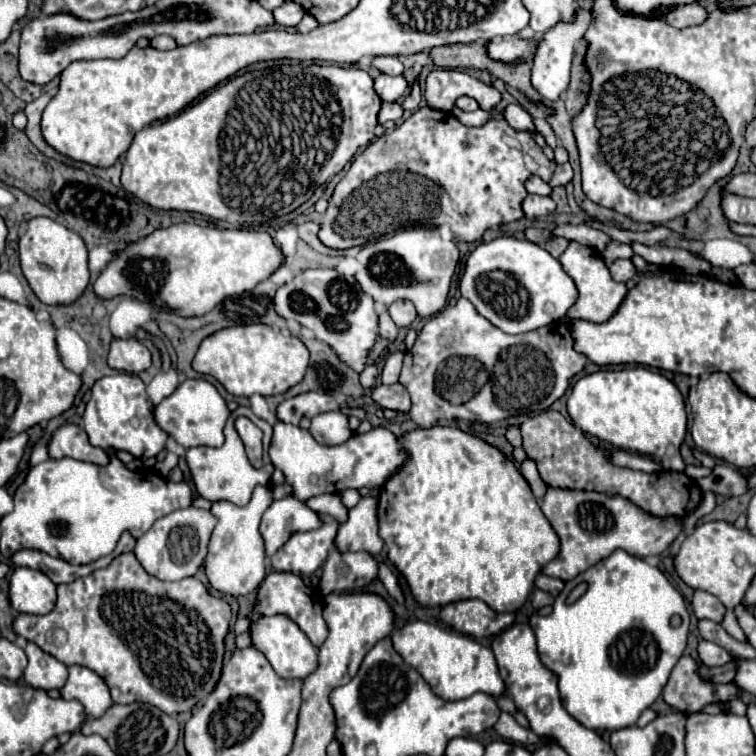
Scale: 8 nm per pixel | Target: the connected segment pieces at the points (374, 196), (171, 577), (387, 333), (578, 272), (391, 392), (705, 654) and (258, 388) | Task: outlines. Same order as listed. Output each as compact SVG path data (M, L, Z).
M421 107L417 109L417 113L413 113L407 121L403 121L395 131L391 133L385 133L383 137L375 139L363 153L359 153L355 159L353 159L353 165L351 169L347 171L347 175L339 181L339 185L335 187L333 191L333 197L329 201L329 209L323 217L323 223L321 223L321 231L319 231L319 239L327 245L327 247L333 247L333 249L347 249L347 247L355 247L355 245L365 245L369 241L375 241L379 239L381 235L391 235L393 231L397 229L405 229L405 227L415 227L415 225L425 225L425 227L433 227L433 225L443 225L447 223L453 231L453 235L459 239L459 241L465 241L465 243L473 243L473 241L481 241L483 233L493 227L493 225L503 225L503 223L511 223L511 221L517 221L523 217L523 209L521 209L521 203L523 199L527 197L527 191L523 187L525 179L529 175L539 175L541 179L549 181L551 175L555 171L555 159L553 159L553 149L545 143L545 139L537 133L537 131L517 131L513 129L505 119L501 121L487 121L483 127L467 127L463 123L459 123L451 113L439 113L437 109L431 109L431 107Z
M193 505L187 509L177 509L167 517L155 521L155 525L137 539L135 555L147 573L163 581L179 581L191 577L207 557L207 543L215 523L217 519L205 509L197 509Z
M387 311L379 313L379 335L389 341L395 341L395 337L397 337L397 325L393 323L393 319L389 317Z
M569 241L567 249L559 255L559 263L563 265L565 273L575 281L579 297L567 311L569 317L579 317L585 321L607 321L615 309L619 309L619 301L623 301L623 293L627 293L625 283L617 283L611 279L607 265L603 263L601 255L593 247L585 247L577 241Z
M401 383L377 385L373 389L373 401L377 401L383 409L397 409L401 413L407 413L411 407L409 393Z
M699 641L699 659L707 667L721 667L721 665L729 663L733 657L723 647L719 647L711 641Z
M255 323L255 325L237 325L231 329L221 329L213 335L209 335L207 339L203 339L195 359L193 359L193 369L203 373L203 375L211 375L215 377L231 395L235 397L251 397L255 393L261 395L279 395L285 393L289 387L297 385L305 371L309 367L309 351L307 347L293 335L283 335L273 331L269 325L263 323Z

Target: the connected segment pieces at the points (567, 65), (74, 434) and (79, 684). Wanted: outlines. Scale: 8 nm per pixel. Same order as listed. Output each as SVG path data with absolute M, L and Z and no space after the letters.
M579 7L575 17L569 23L559 21L555 27L551 27L543 35L543 45L539 45L535 59L533 59L533 73L531 73L531 83L533 87L545 97L545 99L559 99L559 95L567 89L569 85L569 75L571 75L571 63L573 63L573 53L575 53L575 37L573 35L583 35L587 31L587 25L591 21L591 11Z
M79 425L59 427L55 431L55 435L51 437L47 451L53 459L73 457L73 459L79 459L79 461L95 463L95 465L107 465L109 463L109 455L103 449L93 447L89 443L87 433Z
M81 665L69 667L69 679L61 689L63 699L77 699L83 703L89 717L101 717L111 705L107 683L91 669Z

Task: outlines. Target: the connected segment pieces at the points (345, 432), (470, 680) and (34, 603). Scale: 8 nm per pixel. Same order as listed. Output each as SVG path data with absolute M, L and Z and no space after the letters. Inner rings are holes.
M329 411L315 415L311 419L309 433L321 445L341 445L353 435L353 431L349 429L349 417L343 411Z
M411 621L403 629L395 631L393 647L403 661L407 661L407 665L421 673L421 677L431 685L433 693L445 701L467 699L479 691L491 697L501 697L507 693L491 647L481 645L467 635L443 629L441 625L431 625L427 621Z
M17 567L9 581L9 601L19 613L45 615L57 601L57 585L41 571Z

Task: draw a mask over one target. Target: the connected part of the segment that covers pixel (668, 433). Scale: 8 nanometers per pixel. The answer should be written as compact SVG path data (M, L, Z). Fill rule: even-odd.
M629 364L620 370L600 370L581 377L573 385L571 395L567 399L569 417L583 433L603 443L609 443L623 451L633 451L633 453L641 453L651 459L657 459L659 463L663 463L665 471L684 472L686 464L679 455L679 447L687 431L687 413L685 413L683 395L667 377L663 377L659 370L643 365L632 365L635 366L630 368Z

